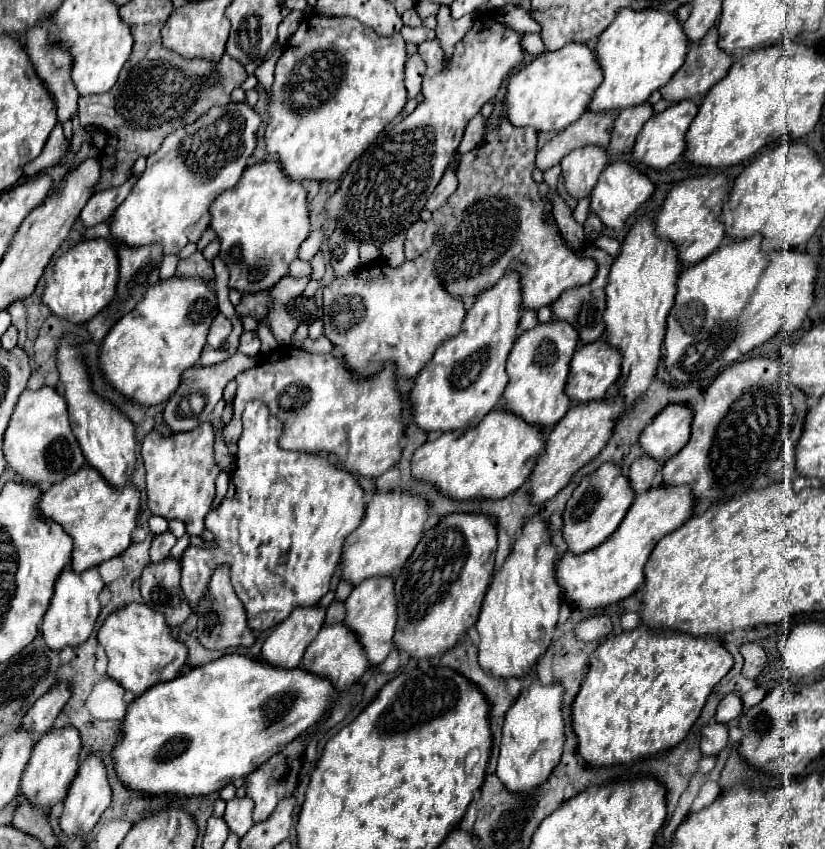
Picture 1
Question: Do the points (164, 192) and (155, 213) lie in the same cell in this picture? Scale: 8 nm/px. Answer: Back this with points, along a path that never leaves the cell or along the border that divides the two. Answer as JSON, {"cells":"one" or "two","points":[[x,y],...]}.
{"cells":"one","points":[[152,205]]}

